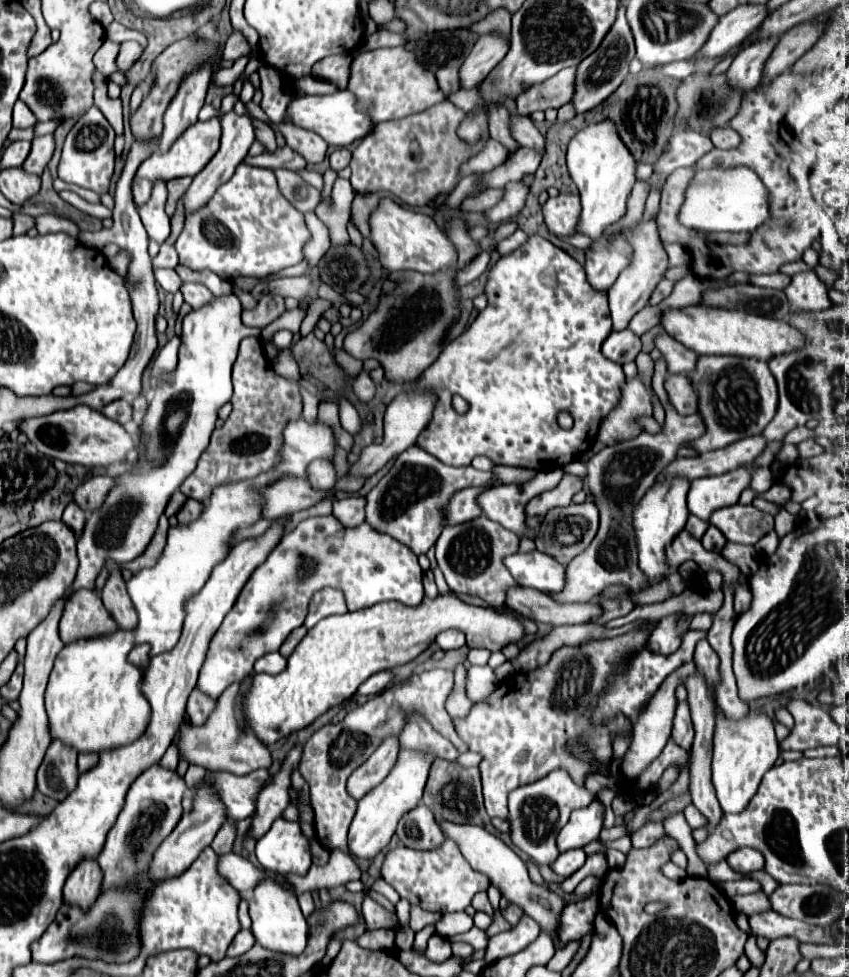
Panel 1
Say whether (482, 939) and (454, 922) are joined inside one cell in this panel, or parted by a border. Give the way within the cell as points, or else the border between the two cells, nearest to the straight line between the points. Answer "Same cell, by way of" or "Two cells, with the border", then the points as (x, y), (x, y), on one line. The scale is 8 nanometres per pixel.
Two cells, with the border (447, 938), (467, 933), (473, 928), (474, 925)

